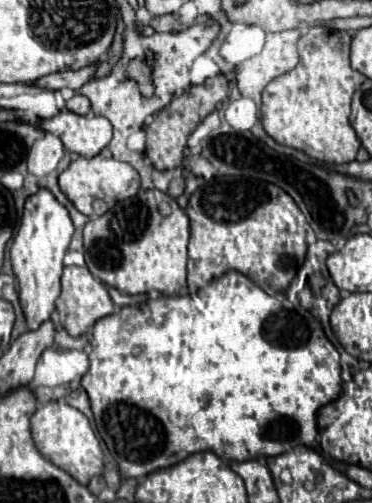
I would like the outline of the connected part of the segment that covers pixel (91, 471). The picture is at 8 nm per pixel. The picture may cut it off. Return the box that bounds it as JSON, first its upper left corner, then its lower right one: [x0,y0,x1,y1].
[30,400,104,486]

